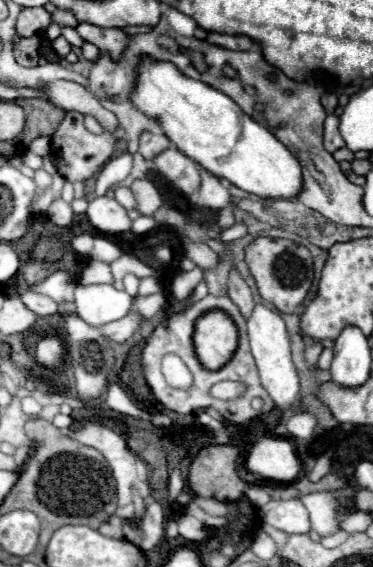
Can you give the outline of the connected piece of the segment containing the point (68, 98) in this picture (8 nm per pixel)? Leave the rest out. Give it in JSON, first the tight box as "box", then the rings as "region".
{"box":[46,82,118,132],"region":[[[58,82],[50,88],[46,88],[48,92],[48,100],[52,104],[56,104],[58,108],[70,112],[76,110],[80,114],[90,114],[94,116],[104,130],[114,132],[118,128],[118,120],[112,112],[108,112],[106,108],[100,106],[100,102],[80,84],[72,84],[72,82]]]}

